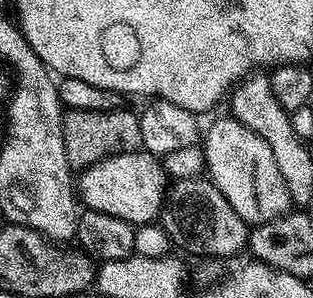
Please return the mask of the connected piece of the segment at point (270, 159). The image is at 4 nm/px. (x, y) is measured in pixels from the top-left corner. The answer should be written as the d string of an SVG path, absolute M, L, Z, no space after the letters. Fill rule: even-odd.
M230 118L227 123L229 131L229 187L227 194L231 201L231 209L243 217L243 221L250 225L266 223L278 219L280 215L287 215L291 210L287 185L283 185L283 177L279 168L275 166L275 157L271 154L271 145L259 133L251 133L237 119Z

